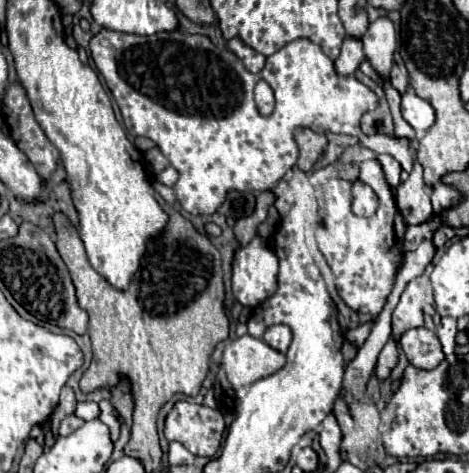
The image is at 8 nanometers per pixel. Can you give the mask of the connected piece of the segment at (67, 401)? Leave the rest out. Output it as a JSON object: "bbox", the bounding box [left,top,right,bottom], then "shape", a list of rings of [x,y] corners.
{"bbox":[51,389,77,439],"shape":[[[63,389],[63,391],[61,391],[61,399],[59,399],[59,407],[57,407],[57,409],[53,411],[53,415],[51,415],[51,431],[53,431],[53,439],[59,437],[59,435],[57,435],[57,427],[59,427],[61,419],[63,419],[65,415],[75,413],[75,405],[77,405],[77,401],[75,401],[73,389]]]}

